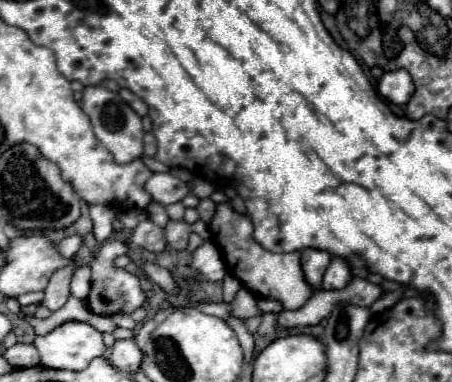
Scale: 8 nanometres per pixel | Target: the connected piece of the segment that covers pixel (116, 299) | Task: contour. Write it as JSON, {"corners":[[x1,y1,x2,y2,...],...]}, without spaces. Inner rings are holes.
{"corners":[[120,239,106,241,92,261,92,289,88,293,88,309,94,315,116,315,116,313,132,315,146,301,146,295,140,287,140,279,136,275,128,273,126,269,114,267,114,259,124,253,128,253,126,241,120,241]]}

